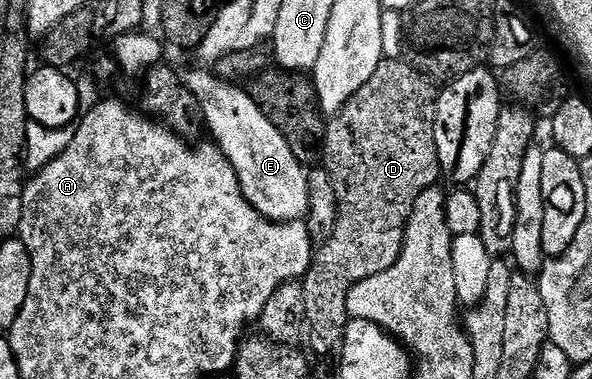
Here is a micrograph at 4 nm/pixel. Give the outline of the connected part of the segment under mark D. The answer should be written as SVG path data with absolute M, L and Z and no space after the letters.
M385 58L375 68L375 76L347 100L338 114L328 119L325 128L323 168L335 184L335 200L339 204L339 220L335 232L327 241L316 247L313 262L305 274L305 329L307 346L321 358L338 353L345 344L345 325L349 323L347 296L355 284L379 272L387 272L395 260L399 260L405 243L405 225L413 211L413 205L424 190L434 189L437 178L442 177L439 156L435 148L433 125L437 119L438 87L420 70L401 58Z

